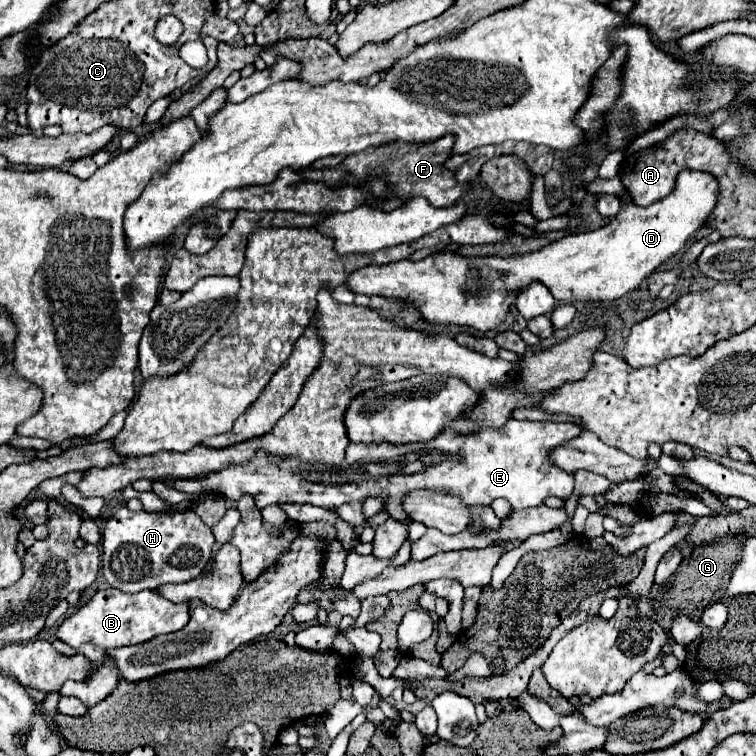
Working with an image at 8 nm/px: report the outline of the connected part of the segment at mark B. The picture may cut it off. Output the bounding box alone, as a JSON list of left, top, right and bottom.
[57,588,189,648]

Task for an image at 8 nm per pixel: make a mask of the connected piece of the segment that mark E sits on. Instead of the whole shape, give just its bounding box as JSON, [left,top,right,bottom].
[175,420,581,522]

